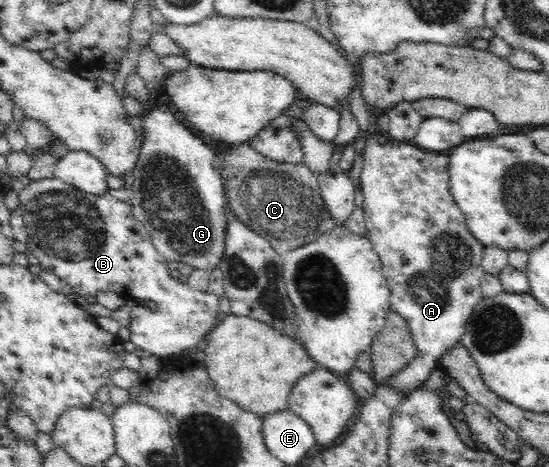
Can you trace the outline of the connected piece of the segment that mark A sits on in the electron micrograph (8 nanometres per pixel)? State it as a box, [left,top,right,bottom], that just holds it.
[360,136,485,396]

